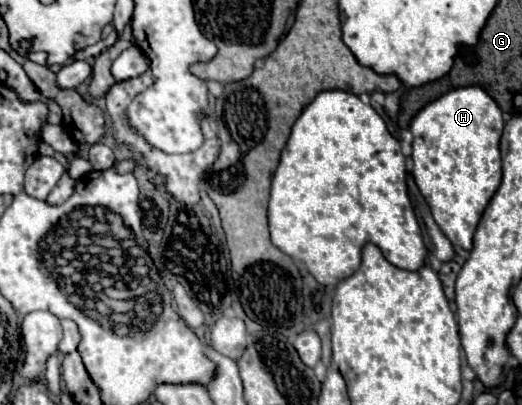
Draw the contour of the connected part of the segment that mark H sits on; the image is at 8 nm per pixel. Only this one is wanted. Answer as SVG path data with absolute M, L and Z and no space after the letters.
M459 87L423 107L411 121L409 129L413 133L413 177L431 209L435 223L453 245L471 251L477 223L489 199L501 185L499 137L503 131L503 115L499 105L481 87Z

